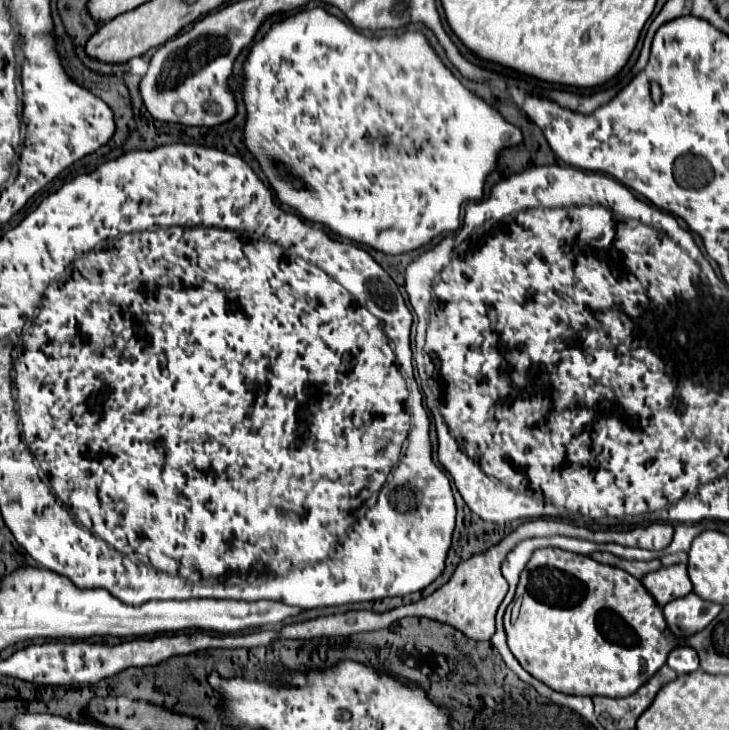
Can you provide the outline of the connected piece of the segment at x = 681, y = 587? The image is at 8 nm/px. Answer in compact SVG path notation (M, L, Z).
M669 565L669 567L661 567L653 573L647 573L641 583L645 585L645 589L655 597L655 601L663 607L673 599L685 597L693 591L689 575L687 575L687 567L685 565Z

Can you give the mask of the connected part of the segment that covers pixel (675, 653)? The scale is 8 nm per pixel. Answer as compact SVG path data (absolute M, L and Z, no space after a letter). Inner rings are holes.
M683 645L683 647L675 647L671 653L669 653L669 659L667 659L667 665L677 671L677 673L693 673L699 669L699 657L697 657L697 651Z

